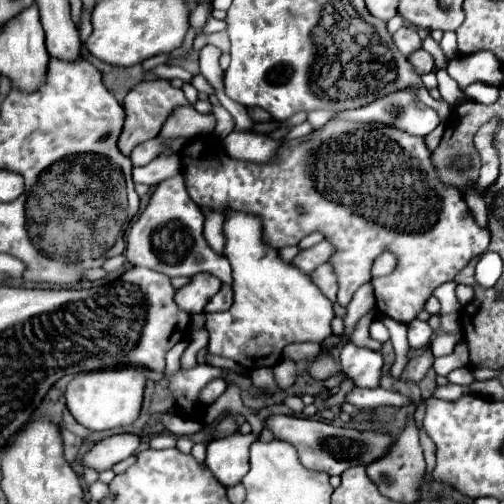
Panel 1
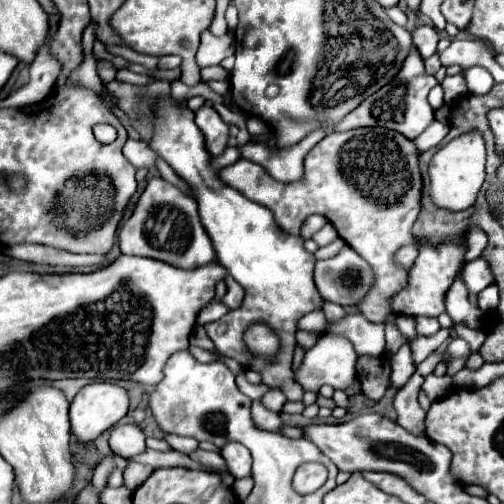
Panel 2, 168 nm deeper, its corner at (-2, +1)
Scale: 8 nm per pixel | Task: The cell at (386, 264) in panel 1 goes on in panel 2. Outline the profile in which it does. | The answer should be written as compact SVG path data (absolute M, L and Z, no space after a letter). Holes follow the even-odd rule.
M404 246L404 248L398 250L396 260L398 260L404 268L410 268L410 266L414 264L416 256L418 256L418 248L416 248L416 246Z

